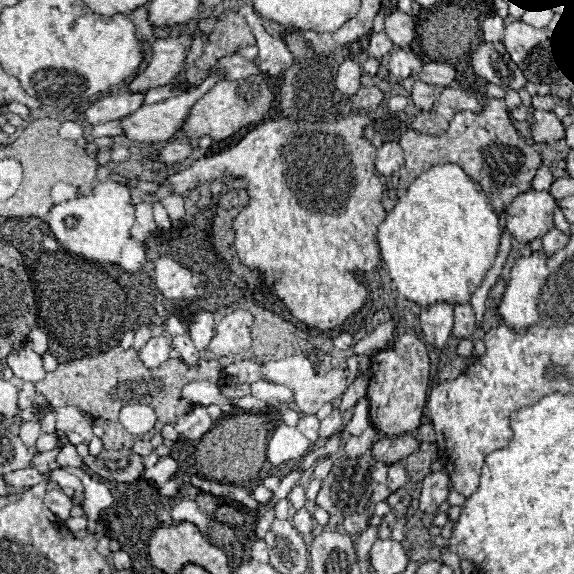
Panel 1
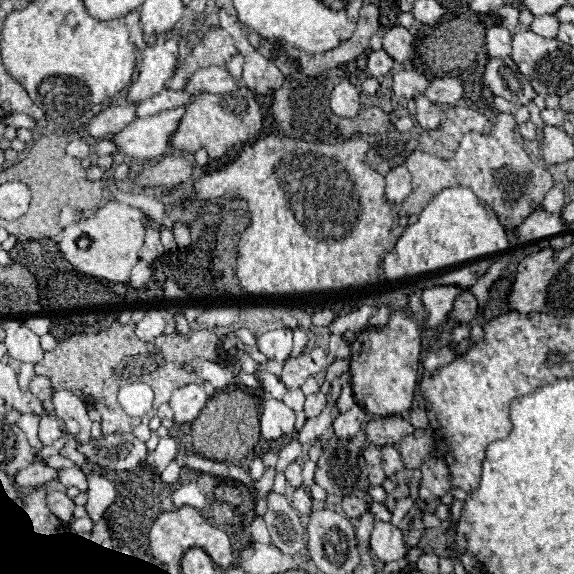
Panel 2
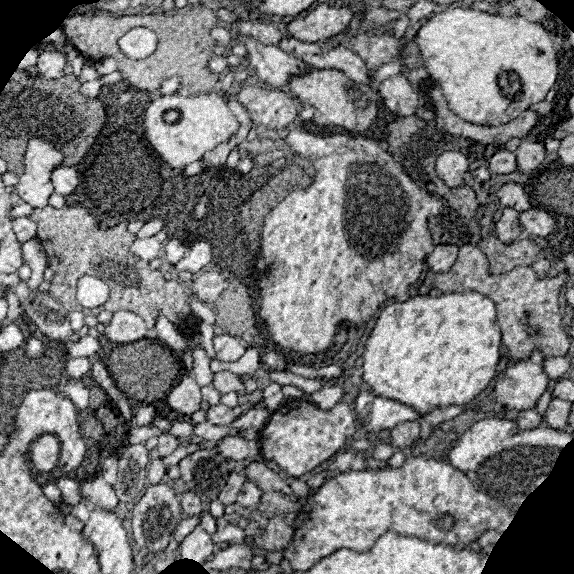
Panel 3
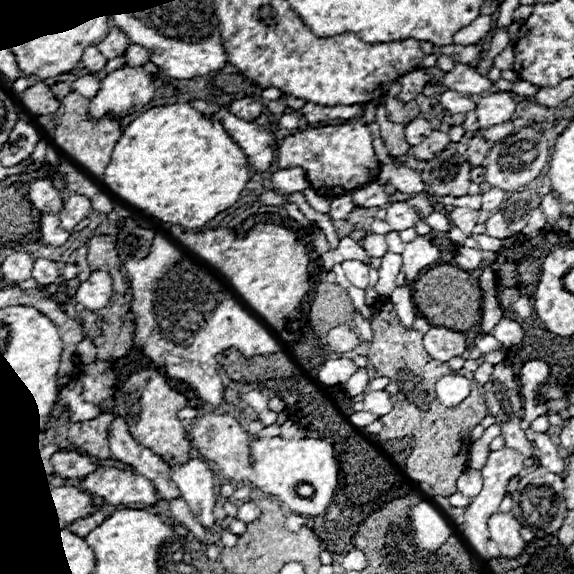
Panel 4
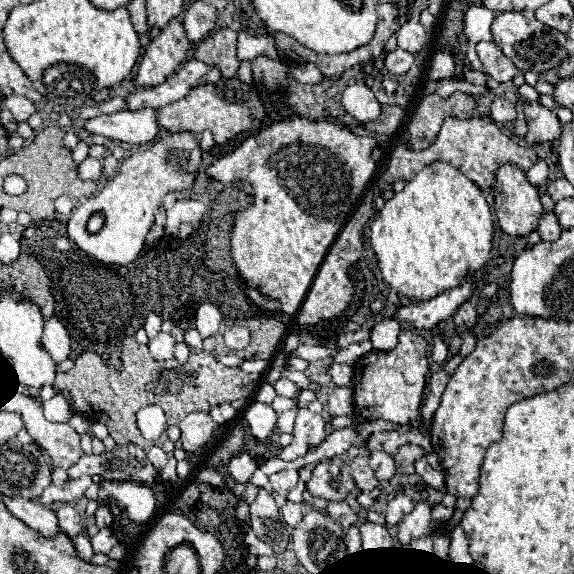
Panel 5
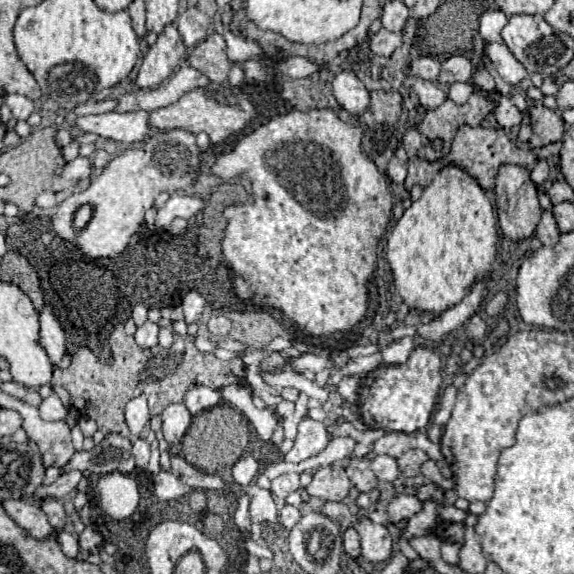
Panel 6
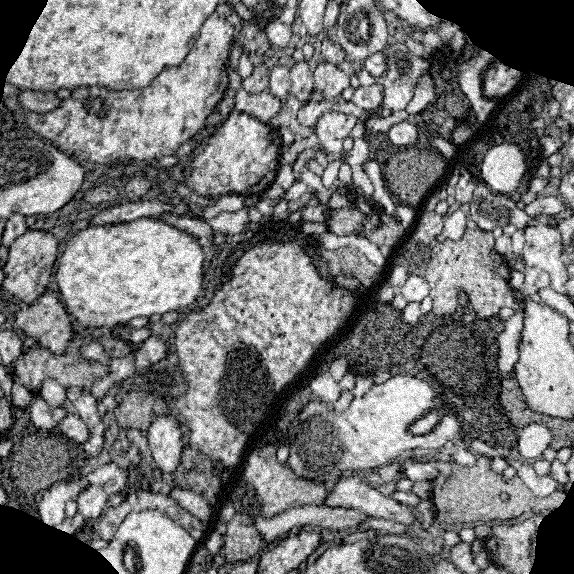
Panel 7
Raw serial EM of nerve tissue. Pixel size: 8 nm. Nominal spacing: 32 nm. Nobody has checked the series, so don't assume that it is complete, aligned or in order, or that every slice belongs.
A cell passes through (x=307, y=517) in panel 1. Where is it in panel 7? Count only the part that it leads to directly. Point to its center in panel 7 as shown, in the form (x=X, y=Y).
(x=375, y=64)

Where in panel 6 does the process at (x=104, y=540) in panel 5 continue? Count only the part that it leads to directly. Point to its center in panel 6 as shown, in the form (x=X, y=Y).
(x=90, y=538)

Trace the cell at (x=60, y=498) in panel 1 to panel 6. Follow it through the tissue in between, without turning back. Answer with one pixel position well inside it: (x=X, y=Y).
(x=58, y=518)

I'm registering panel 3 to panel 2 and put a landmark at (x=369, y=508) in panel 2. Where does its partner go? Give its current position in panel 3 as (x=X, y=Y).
(x=202, y=514)

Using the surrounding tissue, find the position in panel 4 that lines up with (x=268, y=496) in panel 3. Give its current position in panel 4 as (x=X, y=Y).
(x=402, y=119)

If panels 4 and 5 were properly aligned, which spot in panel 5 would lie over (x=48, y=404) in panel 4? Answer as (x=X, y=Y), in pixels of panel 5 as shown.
(x=266, y=20)

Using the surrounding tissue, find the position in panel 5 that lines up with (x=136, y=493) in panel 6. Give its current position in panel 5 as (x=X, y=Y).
(x=152, y=498)

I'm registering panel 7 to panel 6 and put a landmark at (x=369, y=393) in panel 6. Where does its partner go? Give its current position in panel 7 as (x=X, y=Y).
(x=268, y=170)

